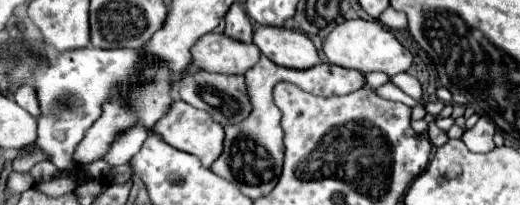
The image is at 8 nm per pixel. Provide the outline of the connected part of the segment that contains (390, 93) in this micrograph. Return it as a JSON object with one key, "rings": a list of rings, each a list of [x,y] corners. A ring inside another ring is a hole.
{"rings":[[[386,82],[386,84],[380,86],[380,88],[376,88],[376,92],[378,92],[380,98],[394,100],[394,102],[402,102],[402,104],[406,104],[406,106],[410,106],[410,108],[418,104],[414,98],[410,98],[408,94],[404,94],[398,86],[394,86],[394,84],[390,84],[390,82]]]}

